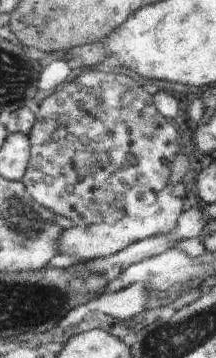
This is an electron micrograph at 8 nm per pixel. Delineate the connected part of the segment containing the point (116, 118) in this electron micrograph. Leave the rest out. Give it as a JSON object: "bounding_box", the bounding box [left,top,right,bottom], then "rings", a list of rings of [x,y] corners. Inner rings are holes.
{"bounding_box":[21,70,178,227],"rings":[[[86,70],[79,76],[76,76],[72,82],[64,82],[62,84],[64,88],[54,92],[52,96],[48,96],[42,104],[40,104],[40,110],[36,112],[36,122],[31,128],[28,134],[29,143],[32,145],[32,158],[29,159],[28,170],[25,172],[24,178],[21,180],[22,184],[26,186],[27,193],[39,204],[50,209],[54,214],[60,214],[64,218],[68,218],[74,226],[77,227],[89,227],[93,224],[106,223],[113,225],[118,220],[124,219],[126,215],[133,214],[142,210],[144,207],[148,207],[149,204],[157,202],[158,192],[162,190],[166,185],[170,184],[169,178],[171,173],[172,162],[178,154],[178,132],[176,128],[168,122],[167,118],[164,118],[158,109],[152,102],[152,96],[142,90],[140,82],[132,80],[131,74],[121,73],[104,73],[96,70]],[[132,142],[140,142],[142,148],[140,150],[134,150],[134,154],[130,152],[130,144]]]}

